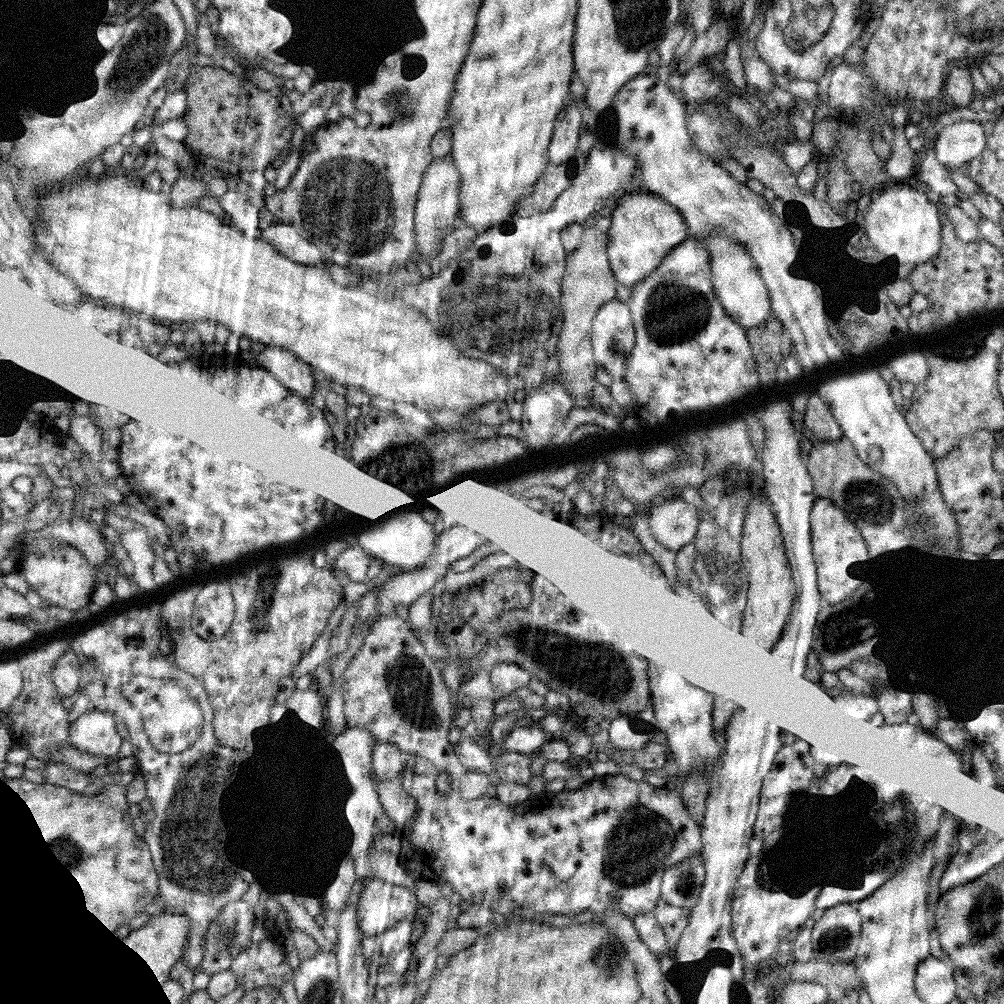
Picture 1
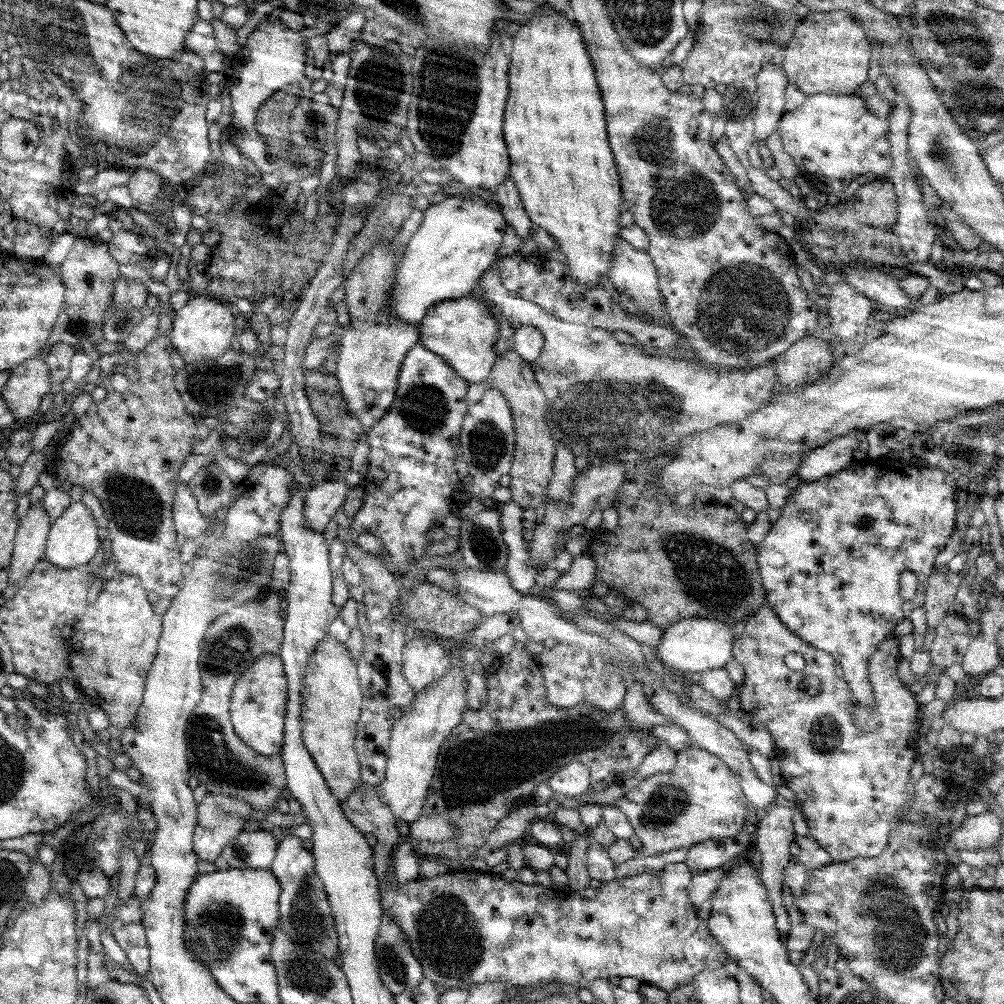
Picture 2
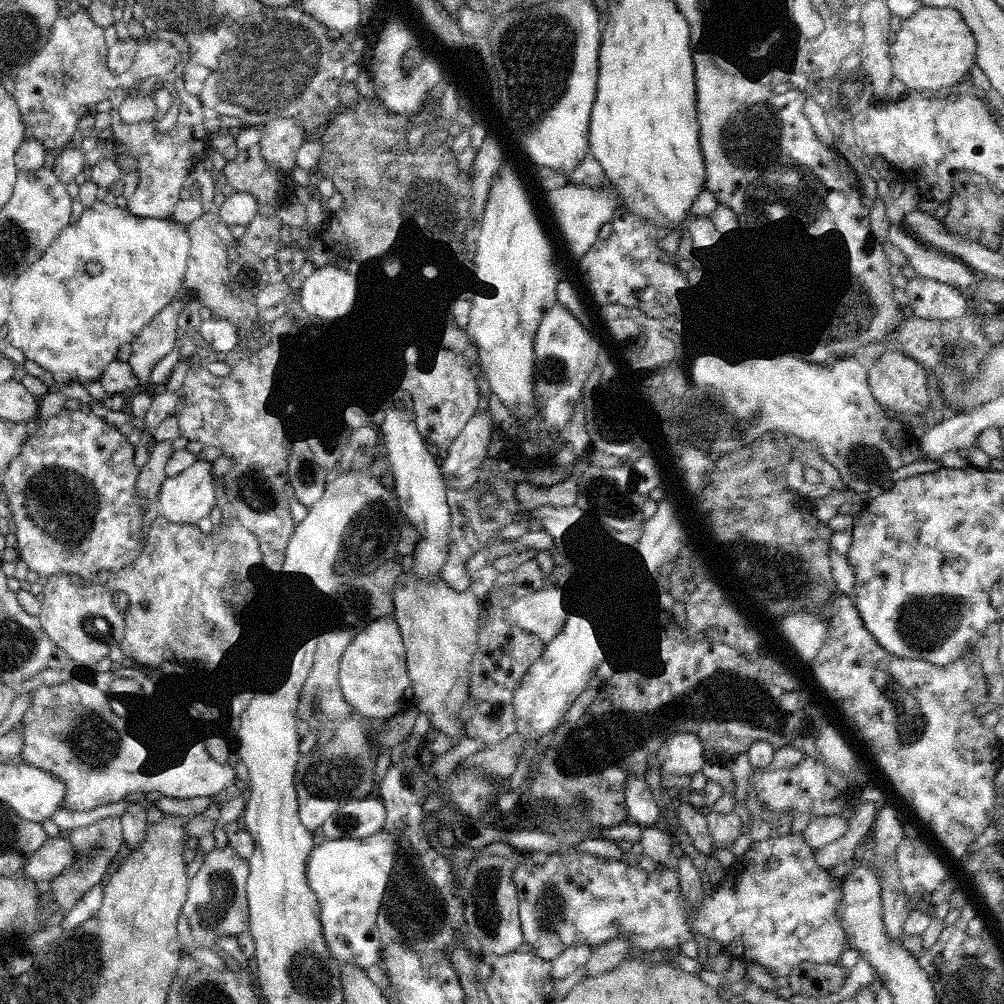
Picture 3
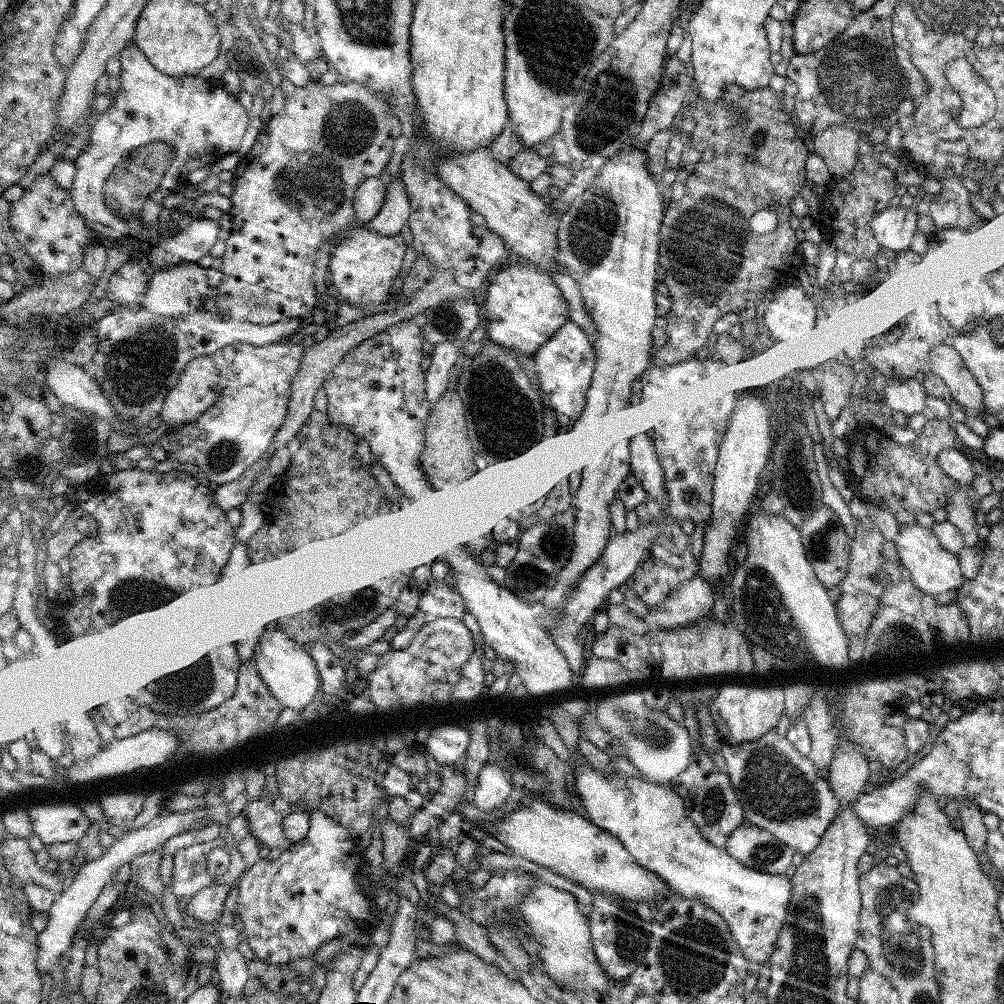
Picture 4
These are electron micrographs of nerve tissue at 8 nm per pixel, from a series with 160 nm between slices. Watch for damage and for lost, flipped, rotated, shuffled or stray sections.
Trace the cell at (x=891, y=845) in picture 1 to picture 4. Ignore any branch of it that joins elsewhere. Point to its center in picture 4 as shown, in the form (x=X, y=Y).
(x=649, y=819)

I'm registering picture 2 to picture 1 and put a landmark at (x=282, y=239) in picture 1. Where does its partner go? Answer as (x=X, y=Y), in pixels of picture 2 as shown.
(x=815, y=347)

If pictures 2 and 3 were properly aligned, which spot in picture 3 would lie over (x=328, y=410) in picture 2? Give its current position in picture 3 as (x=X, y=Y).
(x=452, y=380)

